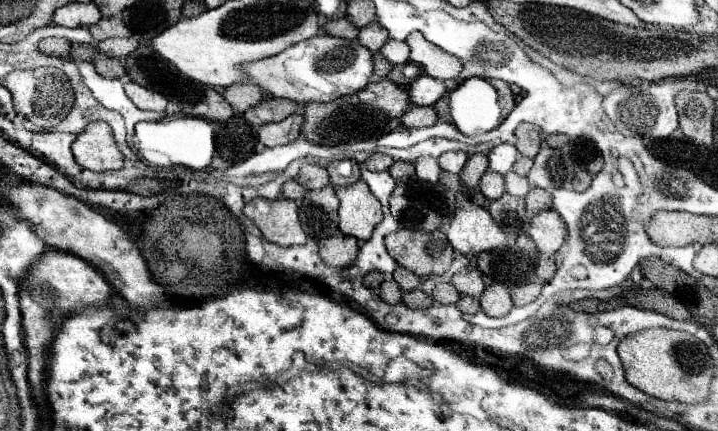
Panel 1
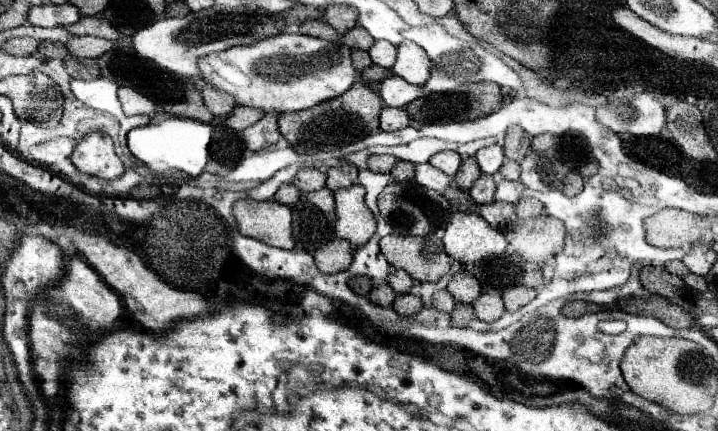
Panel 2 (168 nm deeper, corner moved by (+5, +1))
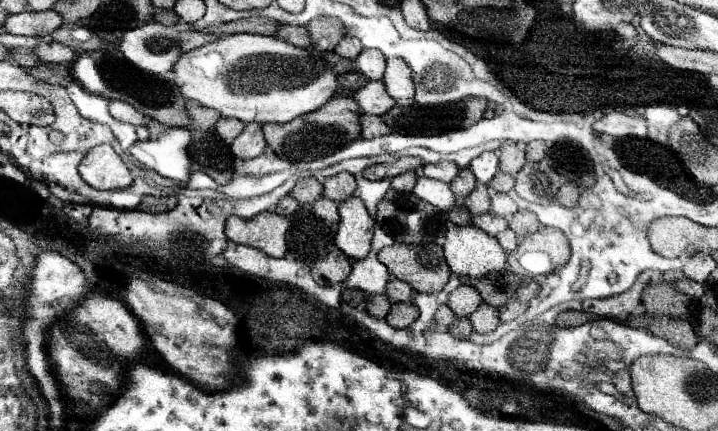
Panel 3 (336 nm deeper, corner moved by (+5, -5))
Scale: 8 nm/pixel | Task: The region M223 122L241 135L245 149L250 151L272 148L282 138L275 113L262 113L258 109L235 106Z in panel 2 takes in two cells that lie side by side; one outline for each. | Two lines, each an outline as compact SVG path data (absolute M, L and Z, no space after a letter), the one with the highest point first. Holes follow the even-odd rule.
M235 106L230 114L223 119L223 122L229 126L235 133L241 133L246 128L255 124L263 116L263 113L258 109L250 109L244 106Z
M263 113L255 124L240 135L245 149L259 151L272 148L282 138L278 131L278 116L275 113Z

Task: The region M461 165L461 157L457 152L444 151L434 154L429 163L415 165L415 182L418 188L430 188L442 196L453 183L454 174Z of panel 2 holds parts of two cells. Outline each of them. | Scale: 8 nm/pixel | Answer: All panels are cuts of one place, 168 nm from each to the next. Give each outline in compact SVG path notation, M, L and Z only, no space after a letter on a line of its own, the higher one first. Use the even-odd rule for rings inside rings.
M454 151L438 152L430 158L429 163L448 176L454 177L456 171L460 168L461 157Z
M424 163L415 165L415 182L417 182L418 188L424 186L430 190L436 190L439 192L438 196L441 197L445 190L452 185L453 177L434 168L430 163Z

